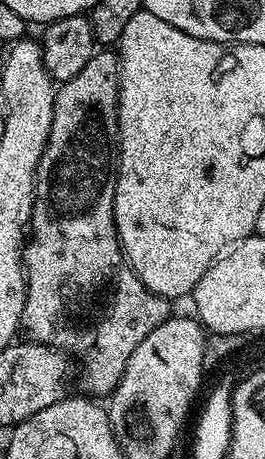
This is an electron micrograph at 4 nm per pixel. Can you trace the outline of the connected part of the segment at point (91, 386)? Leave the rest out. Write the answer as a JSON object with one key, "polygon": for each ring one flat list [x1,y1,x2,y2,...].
{"polygon":[[99,50,94,56,89,58,89,62,85,62,85,67,77,74,73,74,73,78,62,81,58,85,55,101,53,102,53,116,51,118,51,128,47,131,47,141,43,146,43,153,39,158,39,164,35,170,35,185,34,195,31,201,31,216,29,223,29,235,26,237,25,243,21,249,21,263,23,266,23,275,25,277,25,291,23,294,23,318,21,321,22,331,28,332,30,339,36,344,44,344,48,348,58,350,60,353,66,354,68,357,76,356,79,359,79,364,83,369,79,372,79,388,80,393,86,394,91,398,110,397,118,387,121,378,125,374,125,366,129,362,129,358,133,354,133,350,137,350,137,346,141,346,141,342,145,342,145,338,157,326,161,326,161,322,168,319,172,315,172,301,166,296,159,296,158,293,151,291,146,284,143,283,142,277,138,272,131,267,122,244,119,242,119,232,115,228,115,178,117,175,117,144,113,139,113,129,117,124,117,109,119,107,119,57,114,51]]}

